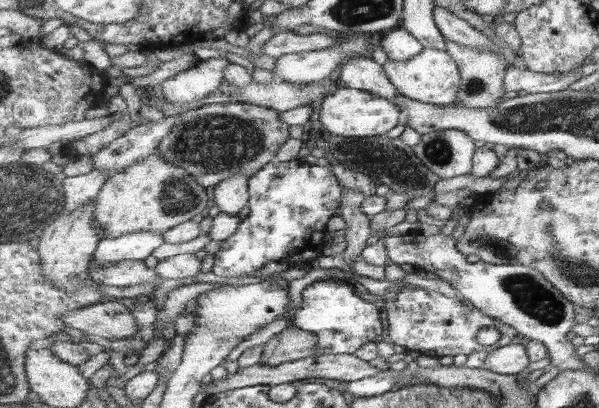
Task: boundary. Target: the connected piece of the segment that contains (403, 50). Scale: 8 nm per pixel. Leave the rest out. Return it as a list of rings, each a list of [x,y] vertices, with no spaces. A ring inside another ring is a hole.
[[[402,26],[382,33],[379,42],[388,58],[398,62],[410,60],[425,49],[424,43]]]

